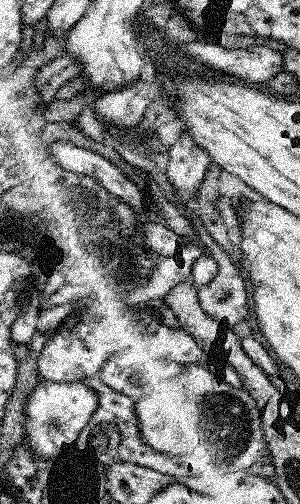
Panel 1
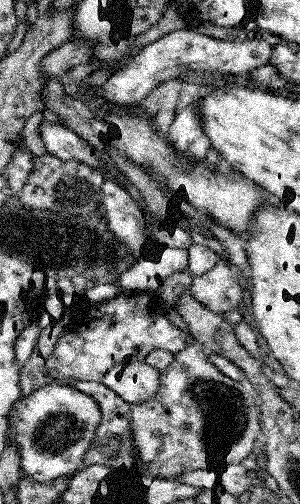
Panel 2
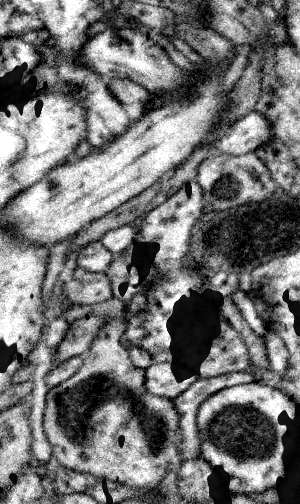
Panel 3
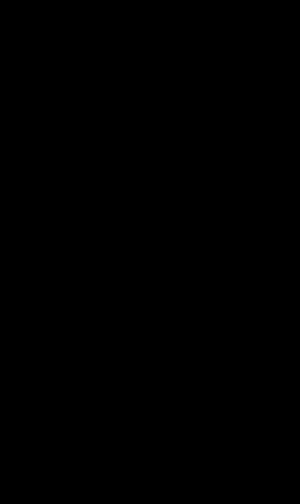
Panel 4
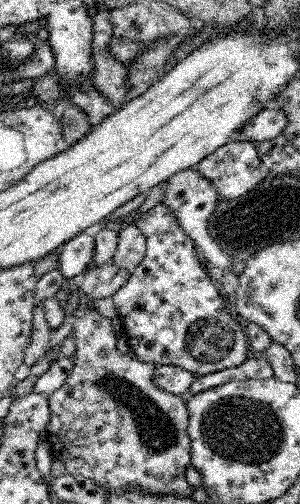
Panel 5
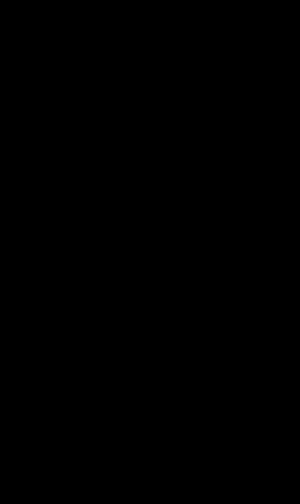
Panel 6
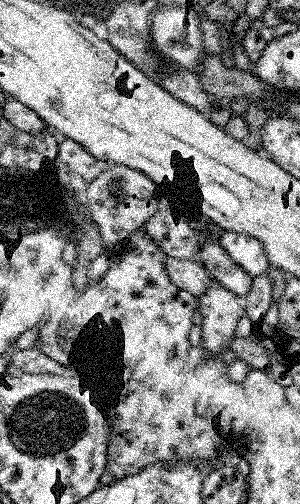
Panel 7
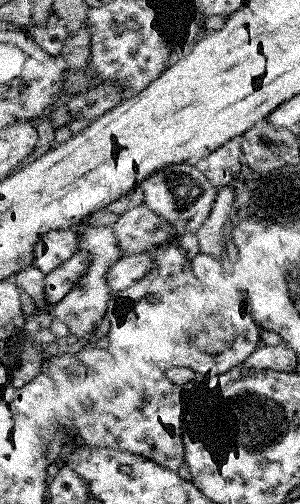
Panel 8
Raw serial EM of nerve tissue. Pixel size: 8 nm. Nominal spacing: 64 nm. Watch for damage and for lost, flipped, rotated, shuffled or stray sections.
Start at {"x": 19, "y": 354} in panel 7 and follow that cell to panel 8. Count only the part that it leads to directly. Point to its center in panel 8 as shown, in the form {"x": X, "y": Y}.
{"x": 280, "y": 360}

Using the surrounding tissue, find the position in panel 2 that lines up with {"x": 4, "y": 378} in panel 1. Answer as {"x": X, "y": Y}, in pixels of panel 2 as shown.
{"x": 8, "y": 386}

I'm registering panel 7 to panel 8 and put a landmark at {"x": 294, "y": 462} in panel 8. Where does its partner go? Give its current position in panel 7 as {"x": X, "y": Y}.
{"x": 2, "y": 463}

